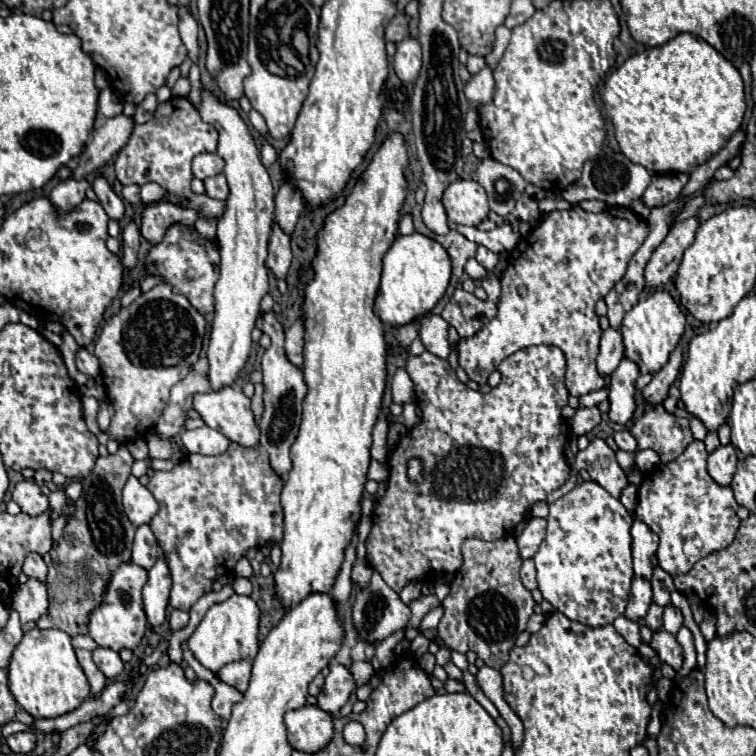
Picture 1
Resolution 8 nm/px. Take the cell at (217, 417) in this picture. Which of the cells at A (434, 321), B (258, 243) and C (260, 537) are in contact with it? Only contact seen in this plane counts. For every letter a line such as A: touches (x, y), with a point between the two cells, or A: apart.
A: apart
B: touches (223, 387)
C: touches (243, 445)

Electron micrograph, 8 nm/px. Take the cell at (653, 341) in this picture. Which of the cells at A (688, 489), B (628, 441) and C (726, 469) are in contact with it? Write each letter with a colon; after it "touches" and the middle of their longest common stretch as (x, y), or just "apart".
A: apart
B: apart
C: apart

